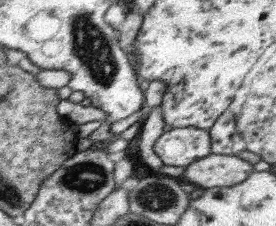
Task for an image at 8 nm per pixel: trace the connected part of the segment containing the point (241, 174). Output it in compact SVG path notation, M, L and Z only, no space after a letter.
M211 152L189 164L180 180L204 190L229 187L246 180L253 172L252 167L253 165L240 159L238 155L224 156Z

